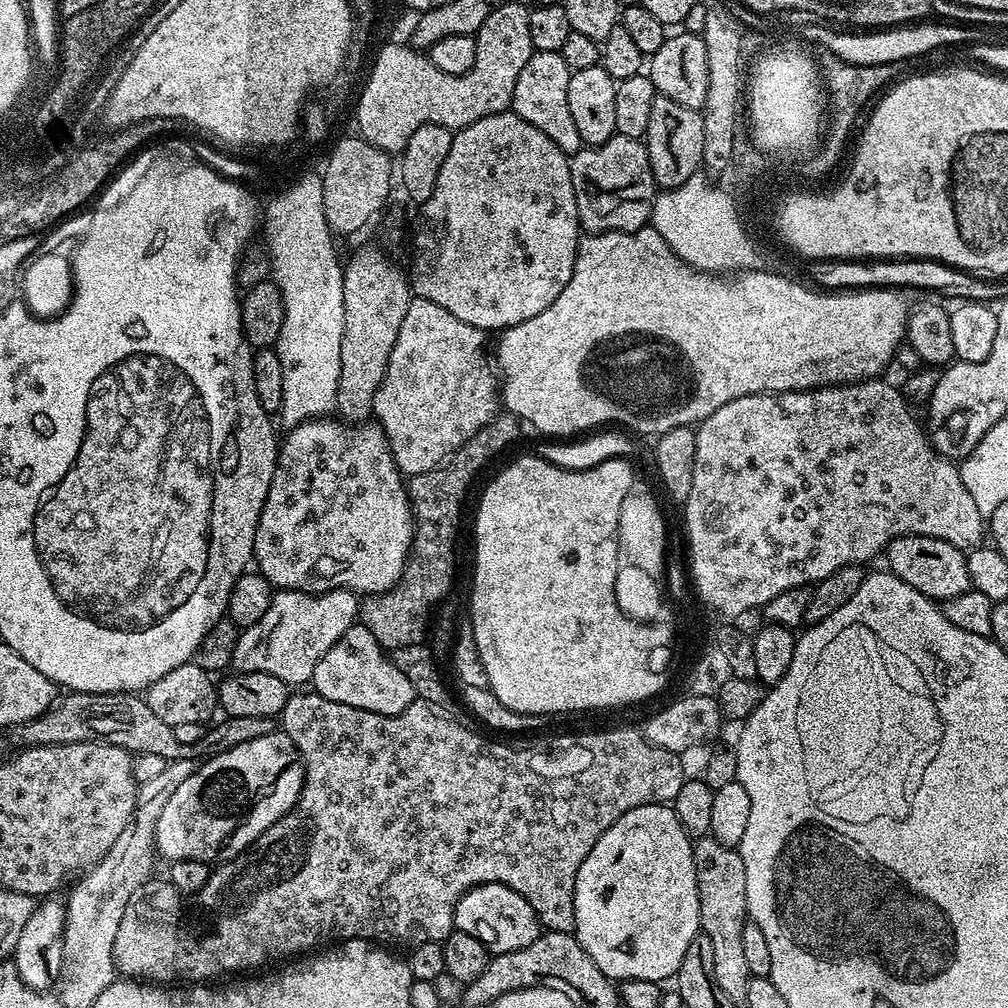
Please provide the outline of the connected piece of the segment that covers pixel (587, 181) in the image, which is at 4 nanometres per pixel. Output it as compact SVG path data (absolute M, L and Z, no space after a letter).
M614 135L604 144L581 147L568 161L570 178L574 182L574 198L578 206L580 227L585 233L637 232L652 218L652 201L658 195L658 187L651 172L650 158L643 139L635 140Z

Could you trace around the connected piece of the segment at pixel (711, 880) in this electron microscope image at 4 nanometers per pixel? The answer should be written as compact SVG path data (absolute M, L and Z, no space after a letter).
M711 834L699 837L692 845L692 853L698 882L700 926L703 935L710 938L710 946L714 946L714 978L718 978L718 986L722 986L732 1005L744 1006L747 988L753 978L742 947L742 930L750 920L746 902L746 866L736 848L718 842Z

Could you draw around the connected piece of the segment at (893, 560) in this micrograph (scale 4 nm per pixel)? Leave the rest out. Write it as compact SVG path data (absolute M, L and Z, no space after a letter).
M896 536L888 544L886 557L887 567L906 586L914 586L933 602L943 602L950 598L958 598L958 594L966 594L972 588L970 570L966 570L965 549L950 546L950 542L942 542L942 538L929 536Z

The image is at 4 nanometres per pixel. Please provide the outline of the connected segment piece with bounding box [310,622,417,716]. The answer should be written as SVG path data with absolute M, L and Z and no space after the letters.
M359 622L348 628L346 634L342 634L342 638L338 638L322 658L318 658L310 684L322 698L330 698L330 702L342 702L342 706L354 706L358 710L387 716L402 714L402 710L417 699L406 674L394 666L389 653L380 647L374 634Z

